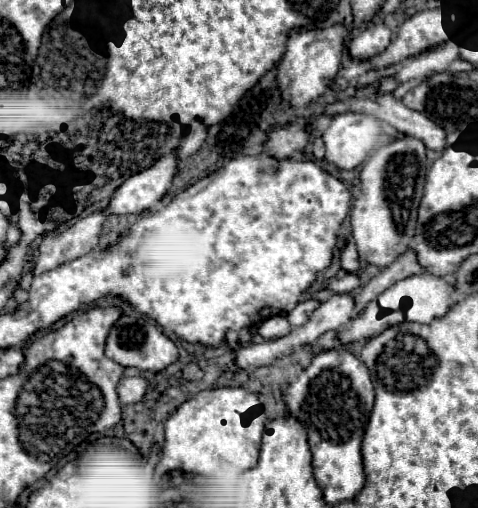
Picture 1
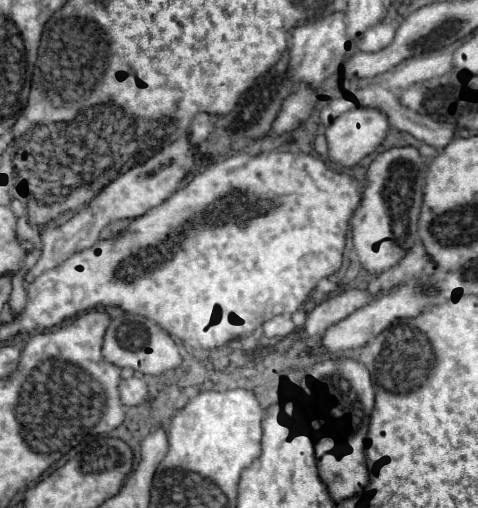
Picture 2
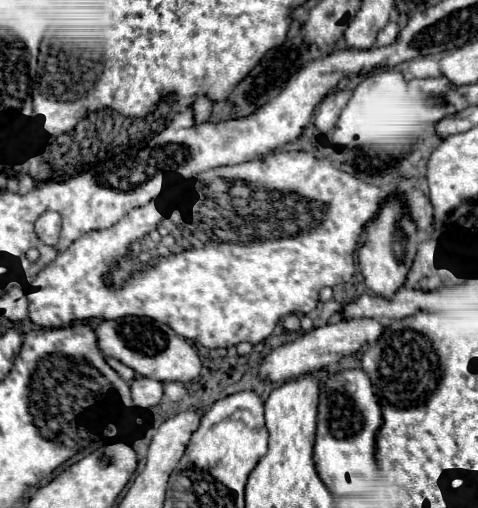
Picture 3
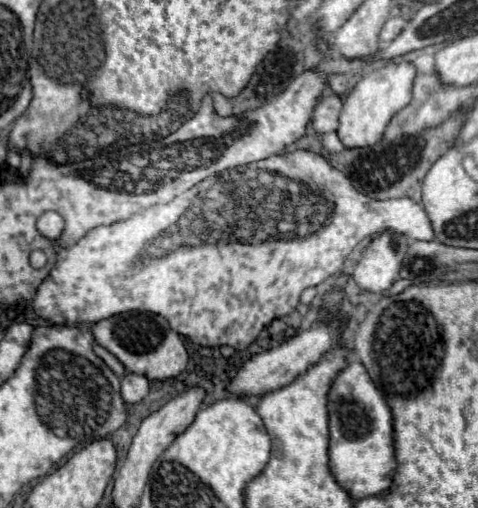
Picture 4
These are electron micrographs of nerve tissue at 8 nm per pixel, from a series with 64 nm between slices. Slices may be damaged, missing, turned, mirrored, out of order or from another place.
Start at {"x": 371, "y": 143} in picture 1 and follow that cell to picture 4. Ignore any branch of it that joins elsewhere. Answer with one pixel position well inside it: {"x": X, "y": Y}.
{"x": 367, "y": 111}

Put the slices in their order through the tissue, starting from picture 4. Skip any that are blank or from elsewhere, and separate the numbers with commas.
4, 3, 2, 1

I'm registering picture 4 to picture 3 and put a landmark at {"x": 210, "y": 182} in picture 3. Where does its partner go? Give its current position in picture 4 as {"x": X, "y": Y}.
{"x": 234, "y": 178}

